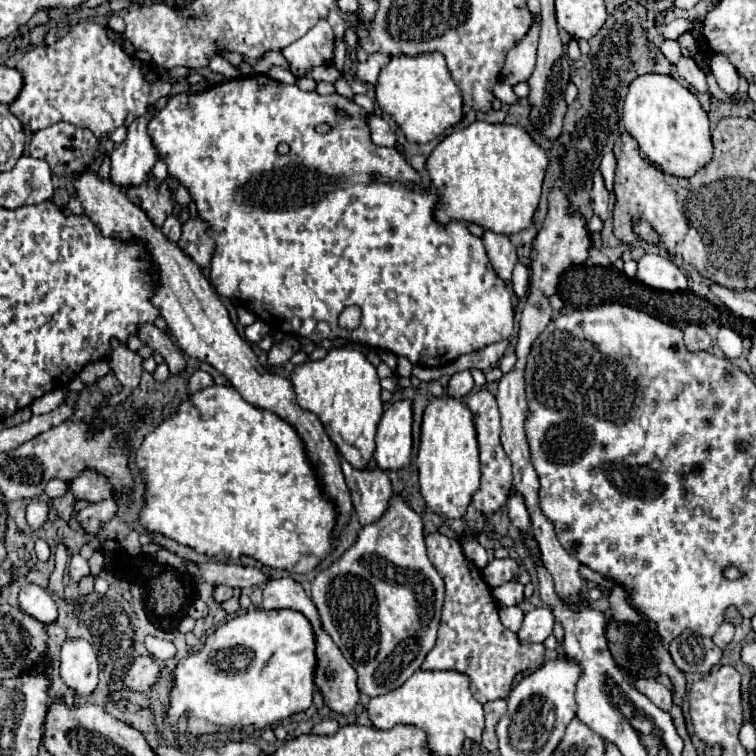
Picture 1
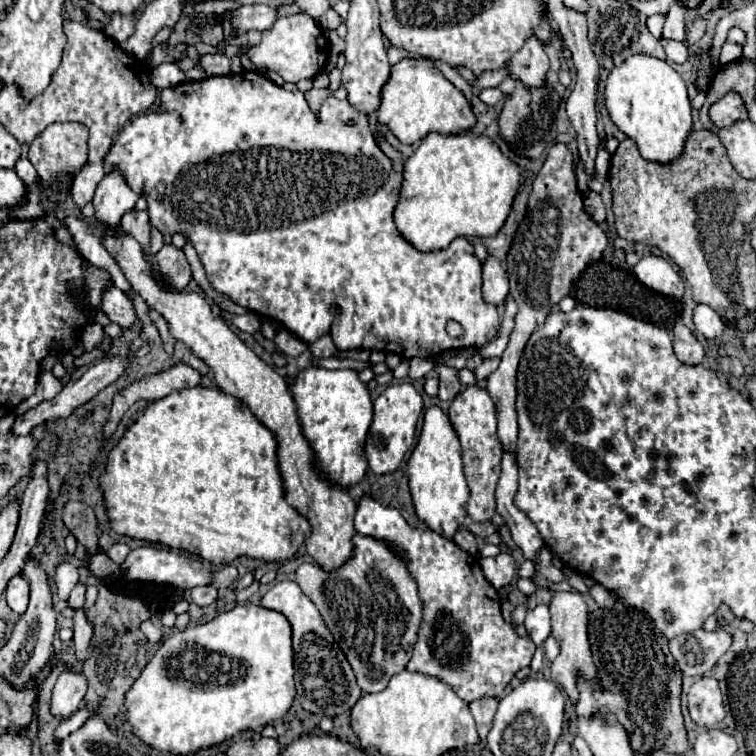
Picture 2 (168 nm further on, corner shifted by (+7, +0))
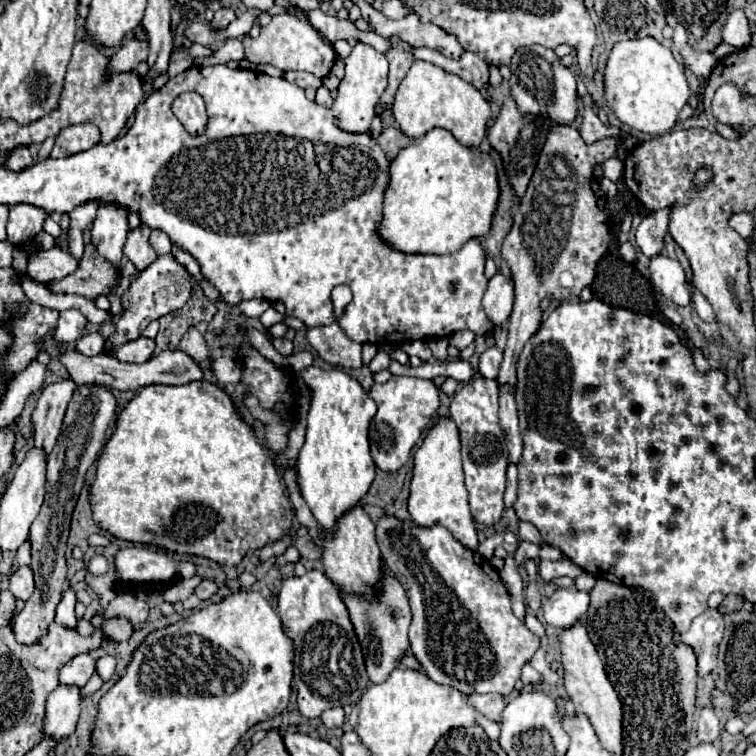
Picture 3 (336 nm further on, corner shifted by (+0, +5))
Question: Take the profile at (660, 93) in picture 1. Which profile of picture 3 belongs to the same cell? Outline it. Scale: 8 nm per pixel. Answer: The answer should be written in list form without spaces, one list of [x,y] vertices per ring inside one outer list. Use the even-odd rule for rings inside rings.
[[[652,36],[614,44],[604,68],[604,98],[618,120],[646,134],[664,134],[678,122],[678,114],[690,98],[684,66]]]

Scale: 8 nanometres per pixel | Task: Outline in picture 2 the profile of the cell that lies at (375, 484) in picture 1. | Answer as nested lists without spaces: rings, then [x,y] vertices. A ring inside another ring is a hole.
[[[361,495],[355,511],[355,529],[361,535],[369,535],[393,545],[395,551],[407,555],[409,571],[419,585],[419,597],[423,601],[423,621],[419,629],[419,641],[415,643],[413,657],[407,665],[409,671],[425,673],[447,683],[463,701],[471,703],[481,697],[501,697],[515,673],[531,665],[535,655],[535,643],[527,637],[519,637],[511,625],[501,617],[501,599],[491,583],[483,577],[479,561],[459,549],[451,539],[435,533],[433,529],[409,527],[403,515],[393,507],[383,507],[373,495]]]

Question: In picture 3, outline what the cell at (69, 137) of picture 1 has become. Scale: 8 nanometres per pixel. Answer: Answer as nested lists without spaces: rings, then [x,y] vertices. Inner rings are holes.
[[[78,124],[64,128],[52,148],[52,158],[66,158],[100,144],[100,130],[94,124]]]

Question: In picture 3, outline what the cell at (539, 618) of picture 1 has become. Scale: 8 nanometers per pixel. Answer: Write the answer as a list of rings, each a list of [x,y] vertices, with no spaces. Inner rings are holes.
[[[558,588],[542,606],[542,616],[550,626],[572,628],[580,622],[590,606],[590,594],[576,588]]]

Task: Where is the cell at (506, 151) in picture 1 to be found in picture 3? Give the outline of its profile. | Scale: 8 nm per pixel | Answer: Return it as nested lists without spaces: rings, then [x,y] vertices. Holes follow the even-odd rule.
[[[434,128],[390,162],[390,182],[376,234],[404,254],[454,254],[466,240],[488,234],[496,202],[494,160],[478,148],[462,146],[448,130]]]

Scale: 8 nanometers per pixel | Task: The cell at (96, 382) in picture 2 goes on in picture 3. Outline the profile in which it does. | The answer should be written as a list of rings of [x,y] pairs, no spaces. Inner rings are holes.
[[[142,336],[142,338],[134,340],[134,342],[128,342],[128,344],[116,348],[114,352],[106,352],[106,354],[116,356],[116,358],[122,360],[122,362],[136,362],[136,364],[142,364],[142,362],[146,362],[146,360],[152,358],[154,348],[156,348],[154,340]]]

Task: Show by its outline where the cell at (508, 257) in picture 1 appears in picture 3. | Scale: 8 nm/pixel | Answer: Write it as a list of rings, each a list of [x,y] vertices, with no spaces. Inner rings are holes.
[[[496,274],[486,288],[484,294],[484,312],[488,314],[488,320],[492,322],[494,328],[504,324],[510,318],[512,304],[514,304],[514,286],[512,280],[504,278],[502,274]]]

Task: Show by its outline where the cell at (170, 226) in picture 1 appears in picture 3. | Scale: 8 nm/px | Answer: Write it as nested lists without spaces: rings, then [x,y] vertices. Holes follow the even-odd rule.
[[[152,230],[152,234],[150,234],[150,246],[156,250],[158,256],[168,254],[172,250],[172,242],[170,242],[170,238],[162,230]]]

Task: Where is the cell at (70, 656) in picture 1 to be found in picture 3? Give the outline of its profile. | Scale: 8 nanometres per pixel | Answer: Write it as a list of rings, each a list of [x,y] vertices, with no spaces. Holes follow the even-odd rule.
[[[58,686],[56,690],[52,690],[46,702],[44,736],[56,742],[66,740],[76,728],[80,704],[82,698],[76,686]]]

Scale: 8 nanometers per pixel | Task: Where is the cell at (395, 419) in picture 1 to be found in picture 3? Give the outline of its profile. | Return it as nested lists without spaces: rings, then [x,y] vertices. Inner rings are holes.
[[[392,376],[384,384],[374,384],[368,394],[378,406],[378,412],[370,422],[370,454],[374,458],[376,468],[384,472],[396,472],[408,462],[410,450],[420,440],[424,428],[438,410],[440,406],[438,388],[434,386],[432,380]]]

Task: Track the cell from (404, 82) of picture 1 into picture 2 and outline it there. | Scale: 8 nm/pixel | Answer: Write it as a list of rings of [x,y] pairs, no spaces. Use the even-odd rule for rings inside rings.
[[[401,59],[391,67],[391,75],[381,89],[377,119],[385,123],[401,143],[407,145],[419,143],[433,131],[441,135],[453,135],[469,131],[475,125],[475,115],[469,101],[441,75],[431,59]]]

